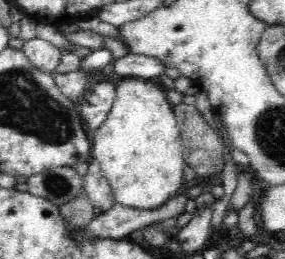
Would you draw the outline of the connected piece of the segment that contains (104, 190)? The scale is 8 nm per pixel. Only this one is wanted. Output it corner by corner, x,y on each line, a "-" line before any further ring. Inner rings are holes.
92,158
89,162
89,171
87,171
87,174
82,178
84,181
84,191
93,209
95,207
99,209
99,215
101,215
109,211
109,209
117,203
109,180
105,178
101,172
99,162

